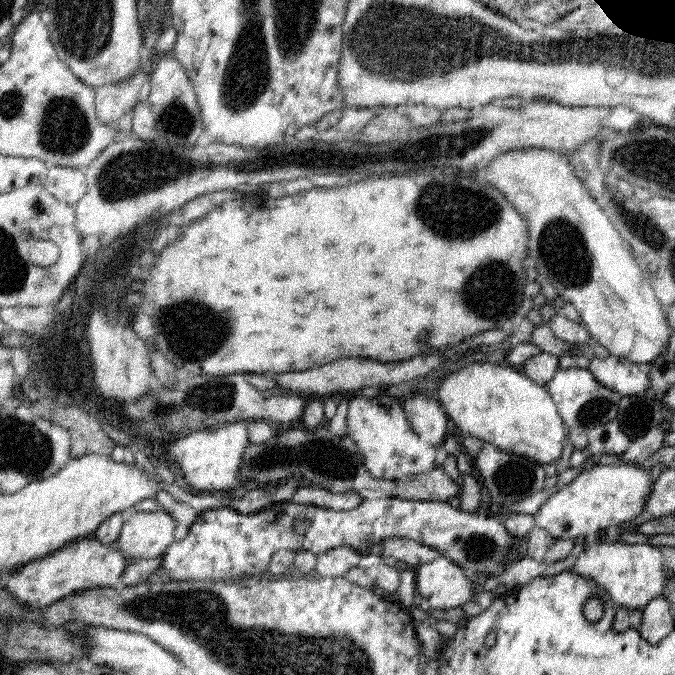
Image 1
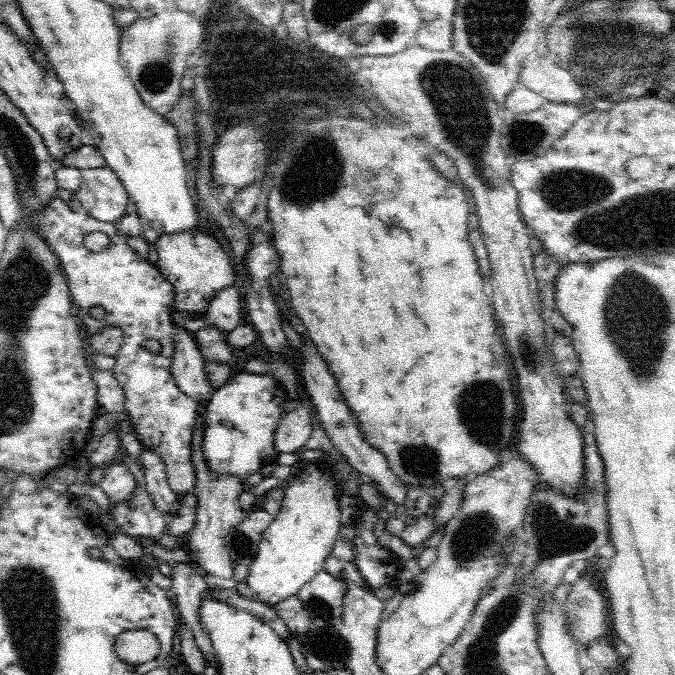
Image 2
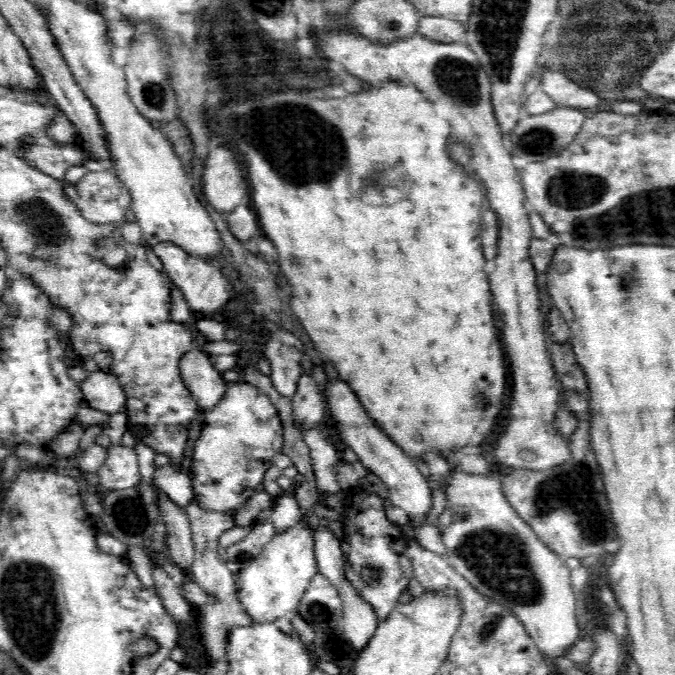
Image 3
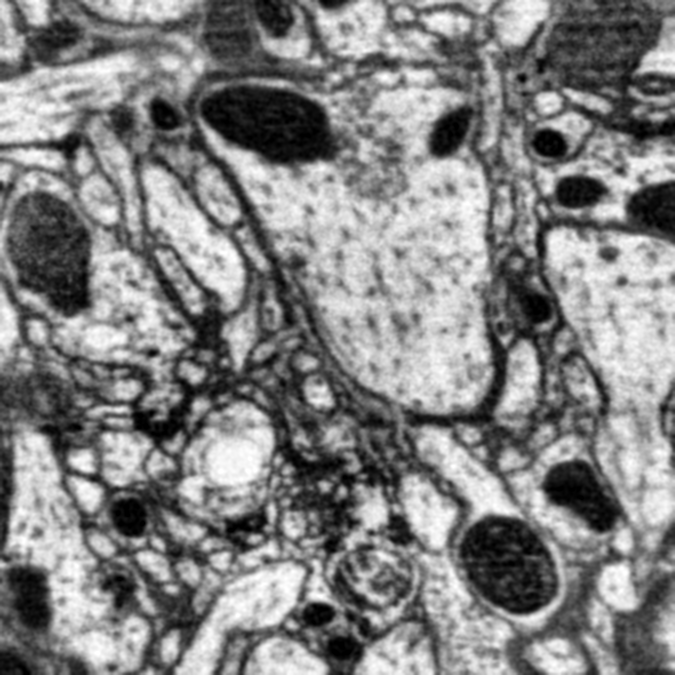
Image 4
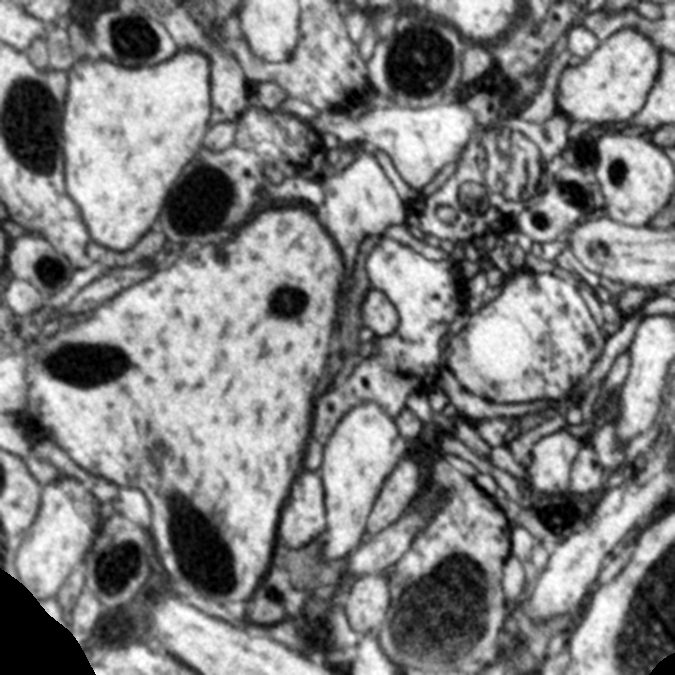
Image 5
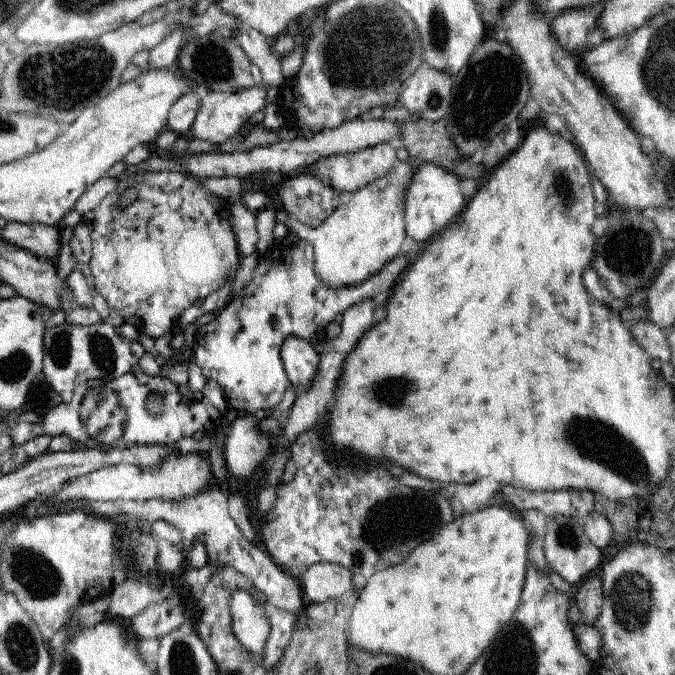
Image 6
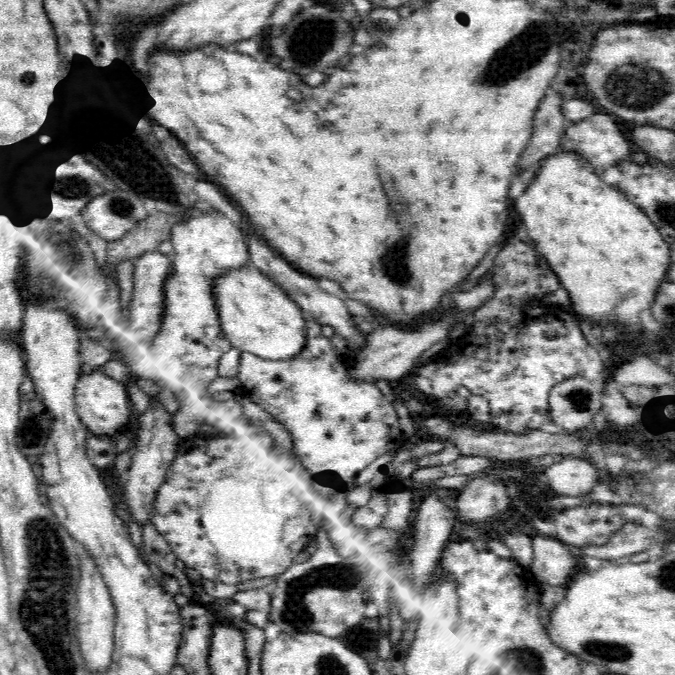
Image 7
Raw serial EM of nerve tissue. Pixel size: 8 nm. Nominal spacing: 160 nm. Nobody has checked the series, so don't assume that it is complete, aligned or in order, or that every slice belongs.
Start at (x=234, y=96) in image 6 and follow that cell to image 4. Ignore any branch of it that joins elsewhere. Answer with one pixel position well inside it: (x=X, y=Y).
(x=123, y=454)

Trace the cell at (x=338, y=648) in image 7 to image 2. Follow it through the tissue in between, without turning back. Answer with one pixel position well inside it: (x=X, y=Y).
(x=253, y=658)

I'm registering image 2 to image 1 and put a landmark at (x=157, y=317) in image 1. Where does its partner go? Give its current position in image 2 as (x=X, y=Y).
(x=318, y=157)

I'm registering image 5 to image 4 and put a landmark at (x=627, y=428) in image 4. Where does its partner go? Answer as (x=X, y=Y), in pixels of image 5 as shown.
(x=241, y=50)

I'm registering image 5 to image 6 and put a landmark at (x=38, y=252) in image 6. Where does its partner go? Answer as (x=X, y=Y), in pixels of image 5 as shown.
(x=643, y=277)

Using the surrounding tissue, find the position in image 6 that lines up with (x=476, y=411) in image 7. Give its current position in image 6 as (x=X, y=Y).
(x=284, y=490)

